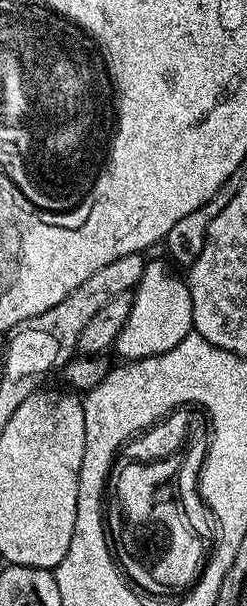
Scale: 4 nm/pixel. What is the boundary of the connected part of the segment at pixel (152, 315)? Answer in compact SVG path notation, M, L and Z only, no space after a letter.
M148 261L145 272L141 272L141 280L136 284L129 318L117 336L113 347L114 353L120 354L120 359L135 362L138 358L157 356L159 352L167 352L185 340L185 336L192 333L191 325L191 297L184 279L174 274L172 263Z

